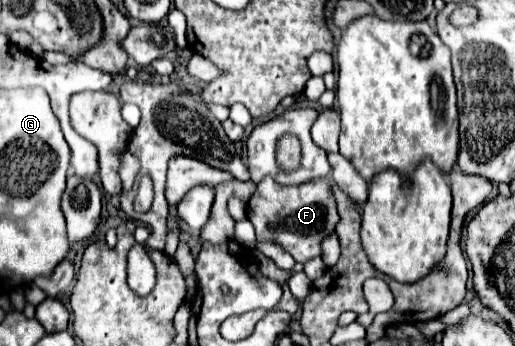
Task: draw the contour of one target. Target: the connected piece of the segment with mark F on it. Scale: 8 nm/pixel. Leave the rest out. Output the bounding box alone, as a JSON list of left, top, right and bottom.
[248,176,340,262]

